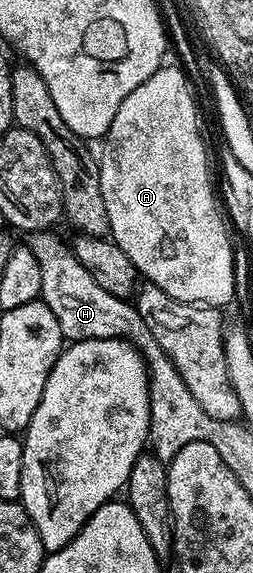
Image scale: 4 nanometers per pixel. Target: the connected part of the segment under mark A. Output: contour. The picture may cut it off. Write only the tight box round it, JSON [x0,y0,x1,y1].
[99,65,235,308]

